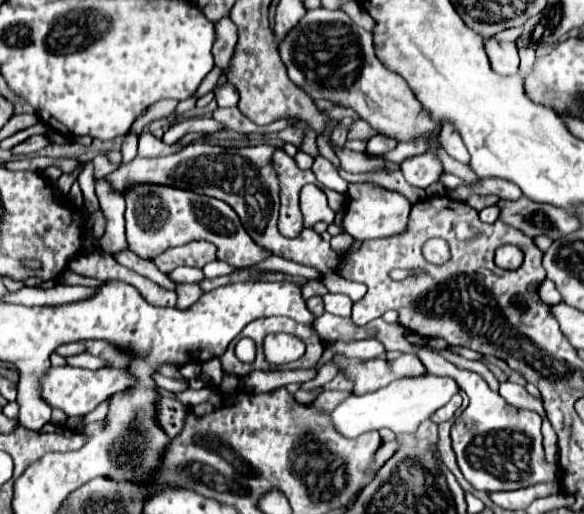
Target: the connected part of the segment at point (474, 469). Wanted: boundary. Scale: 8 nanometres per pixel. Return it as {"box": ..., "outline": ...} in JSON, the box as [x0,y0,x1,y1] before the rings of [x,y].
{"box":[414,343,558,491],"outline":[[[416,343],[414,347],[418,359],[422,361],[428,373],[454,377],[460,389],[466,391],[466,395],[470,397],[470,405],[460,413],[460,417],[456,417],[450,437],[452,437],[452,449],[456,453],[458,467],[464,479],[474,489],[512,491],[512,489],[522,489],[536,483],[548,483],[558,479],[558,467],[548,465],[544,459],[542,433],[540,433],[542,419],[536,413],[508,405],[506,399],[500,397],[500,393],[494,393],[478,373],[456,367],[440,353],[428,349],[426,345]]]}

